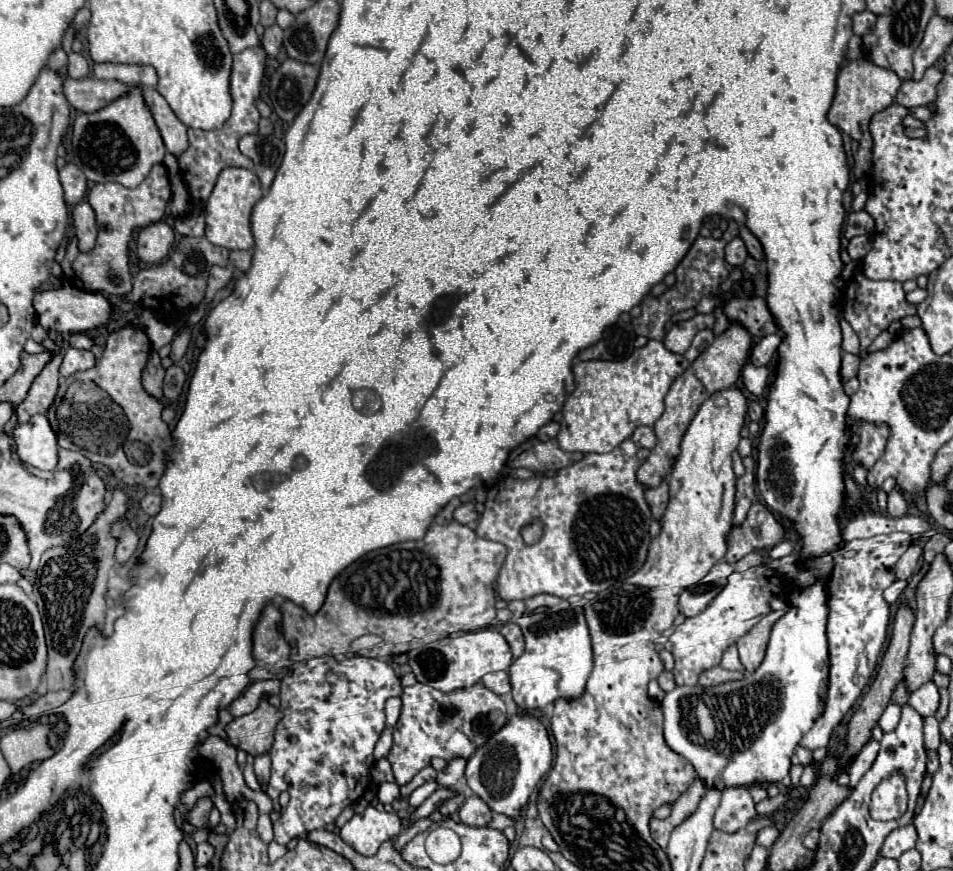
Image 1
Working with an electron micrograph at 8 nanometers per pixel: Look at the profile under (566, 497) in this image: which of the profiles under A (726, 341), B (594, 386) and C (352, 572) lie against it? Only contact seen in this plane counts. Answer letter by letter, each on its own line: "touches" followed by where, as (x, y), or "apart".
A: touches (636, 477)
B: touches (610, 450)
C: touches (501, 563)

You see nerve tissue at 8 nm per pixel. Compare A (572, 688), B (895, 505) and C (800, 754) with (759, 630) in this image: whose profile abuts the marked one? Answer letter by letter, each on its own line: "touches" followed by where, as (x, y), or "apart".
A: apart
B: apart
C: apart

